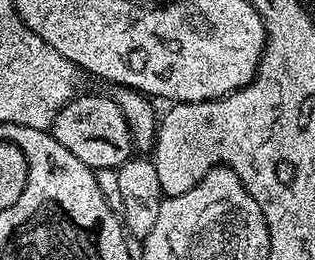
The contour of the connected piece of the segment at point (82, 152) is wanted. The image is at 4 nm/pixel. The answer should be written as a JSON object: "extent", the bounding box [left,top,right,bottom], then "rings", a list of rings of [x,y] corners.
{"extent":[49,95,130,170],"rings":[[[109,95],[74,96],[57,109],[52,117],[54,119],[49,126],[49,133],[91,170],[115,169],[130,158],[128,125],[120,107]]]}

